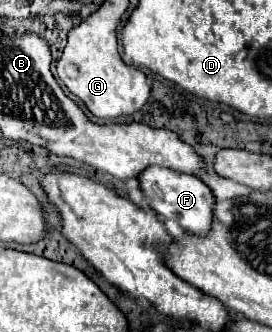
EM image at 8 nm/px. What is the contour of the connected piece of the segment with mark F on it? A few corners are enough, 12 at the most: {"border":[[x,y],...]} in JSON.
{"border":[[152,165],[138,175],[156,213],[206,235],[214,195],[198,177]]}

